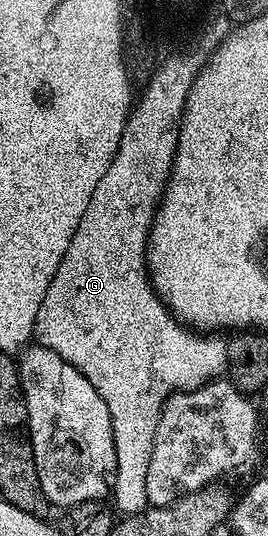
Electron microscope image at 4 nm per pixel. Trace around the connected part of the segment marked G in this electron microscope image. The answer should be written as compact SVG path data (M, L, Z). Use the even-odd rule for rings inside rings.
M203 31L197 34L197 39L189 42L191 51L185 51L175 55L172 62L165 64L164 70L156 75L148 93L142 93L135 101L135 106L127 116L124 133L119 136L116 156L107 164L108 167L98 178L98 189L94 189L94 197L90 197L90 205L86 205L86 213L70 241L70 249L66 249L66 257L58 265L58 273L50 281L50 289L46 289L46 297L42 297L42 305L38 309L34 335L43 346L54 349L63 359L70 361L70 365L78 368L84 376L98 389L98 393L106 401L112 417L114 429L114 449L116 450L116 466L114 468L114 483L116 479L116 499L114 507L121 516L136 515L149 506L146 497L146 469L150 466L150 453L154 449L154 437L158 429L160 411L164 408L164 401L177 389L191 389L202 383L209 382L221 374L220 370L228 367L228 339L220 336L220 333L197 333L189 329L173 312L167 303L160 298L160 292L152 286L152 276L148 273L148 240L152 233L152 220L163 200L164 193L168 189L168 181L172 177L172 163L176 160L176 147L180 144L180 125L184 121L184 108L188 106L188 94L192 83L198 78L200 59L204 59L204 47L212 47L216 39L220 39L220 31Z

